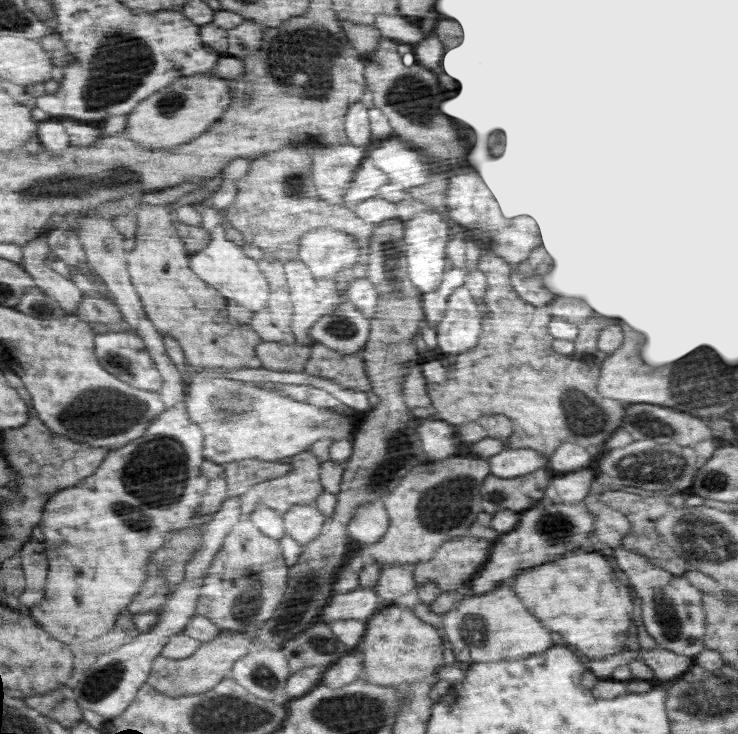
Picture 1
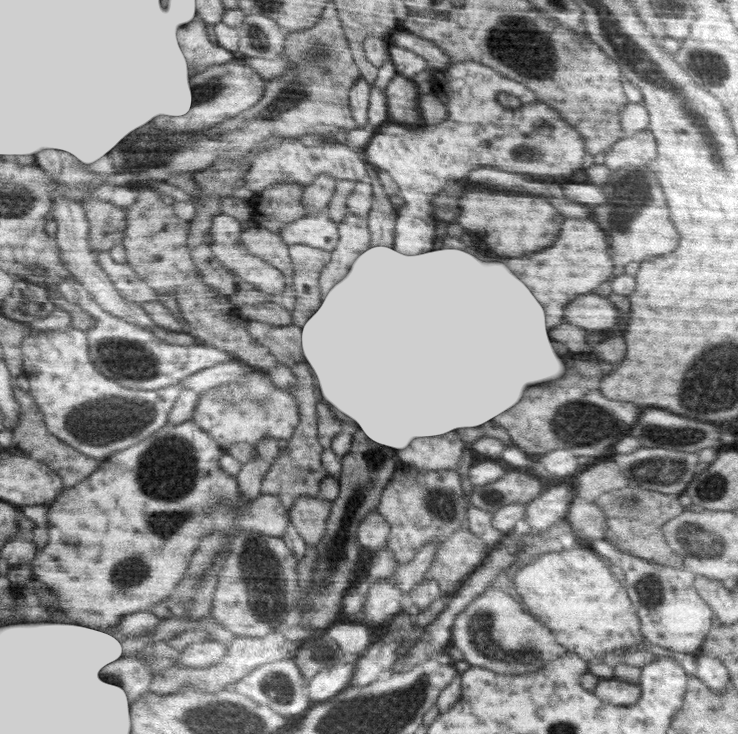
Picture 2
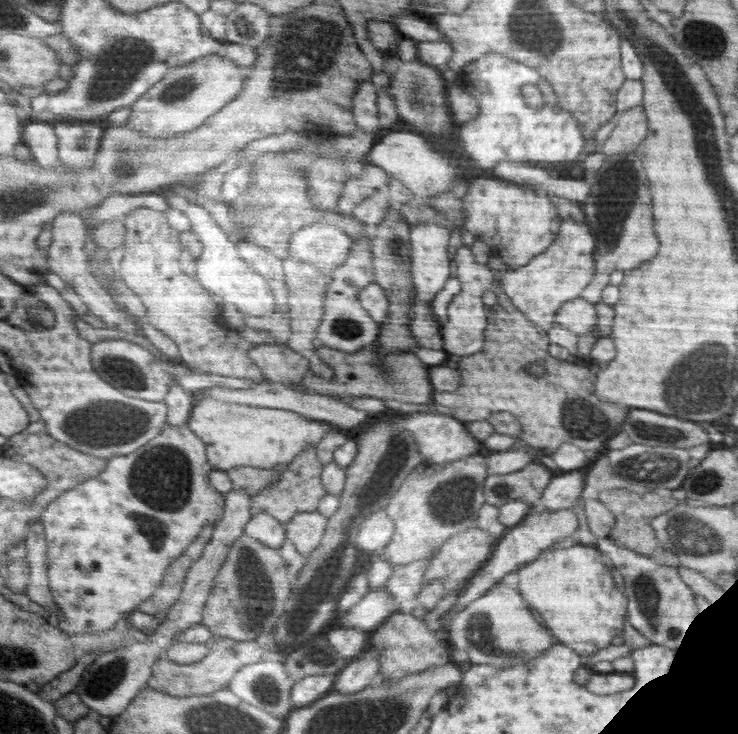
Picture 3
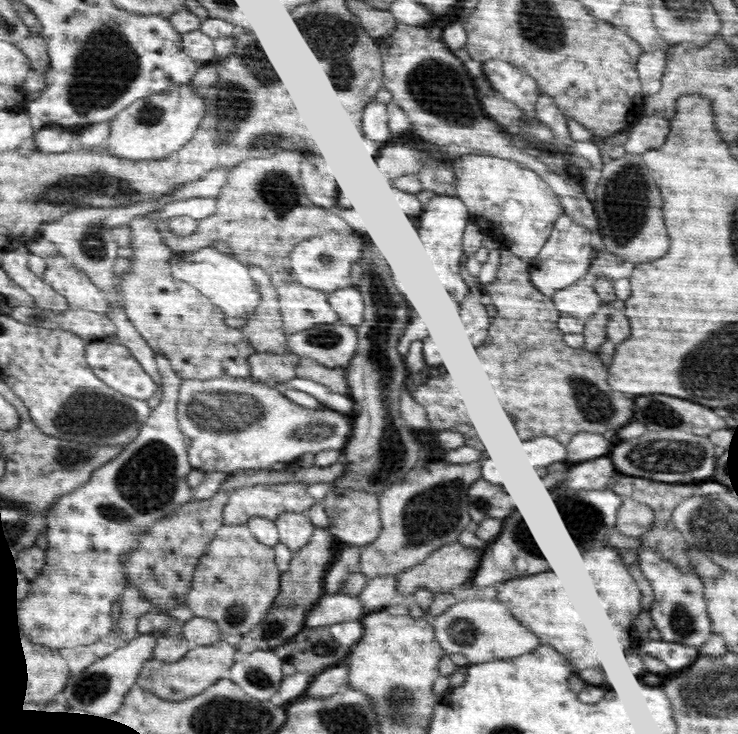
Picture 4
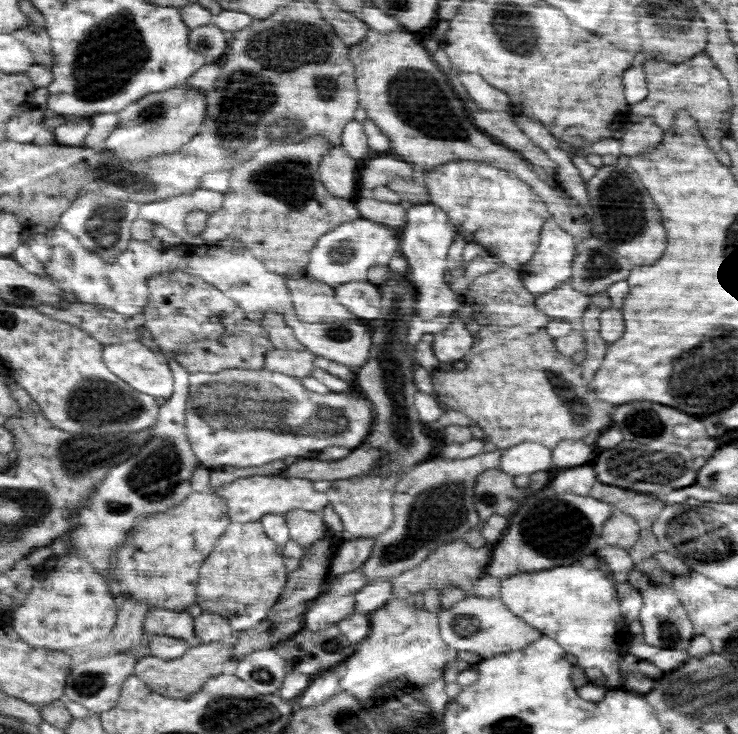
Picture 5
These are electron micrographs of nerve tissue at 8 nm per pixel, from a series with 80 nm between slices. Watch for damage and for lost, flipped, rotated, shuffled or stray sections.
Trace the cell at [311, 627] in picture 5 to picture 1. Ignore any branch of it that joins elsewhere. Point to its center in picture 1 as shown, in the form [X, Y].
[361, 605]

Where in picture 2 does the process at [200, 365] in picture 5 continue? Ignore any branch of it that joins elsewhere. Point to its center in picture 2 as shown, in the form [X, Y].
[155, 238]

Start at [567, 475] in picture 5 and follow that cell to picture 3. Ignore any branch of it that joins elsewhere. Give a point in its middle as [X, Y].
[564, 489]

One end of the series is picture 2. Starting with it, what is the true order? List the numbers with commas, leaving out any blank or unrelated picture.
2, 3, 1, 4, 5

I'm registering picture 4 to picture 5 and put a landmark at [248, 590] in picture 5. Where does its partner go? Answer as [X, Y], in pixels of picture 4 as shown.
[242, 594]

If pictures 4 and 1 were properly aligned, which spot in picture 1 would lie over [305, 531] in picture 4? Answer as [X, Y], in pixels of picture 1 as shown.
[314, 526]

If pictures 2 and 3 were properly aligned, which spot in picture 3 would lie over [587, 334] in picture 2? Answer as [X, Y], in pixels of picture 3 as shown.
[581, 340]

